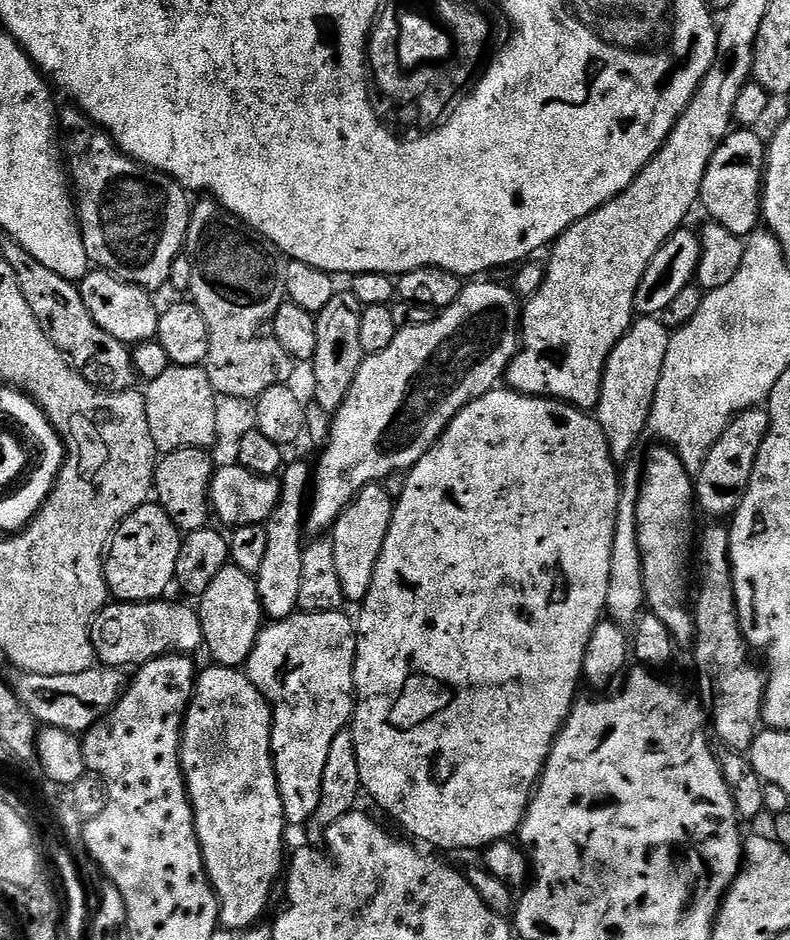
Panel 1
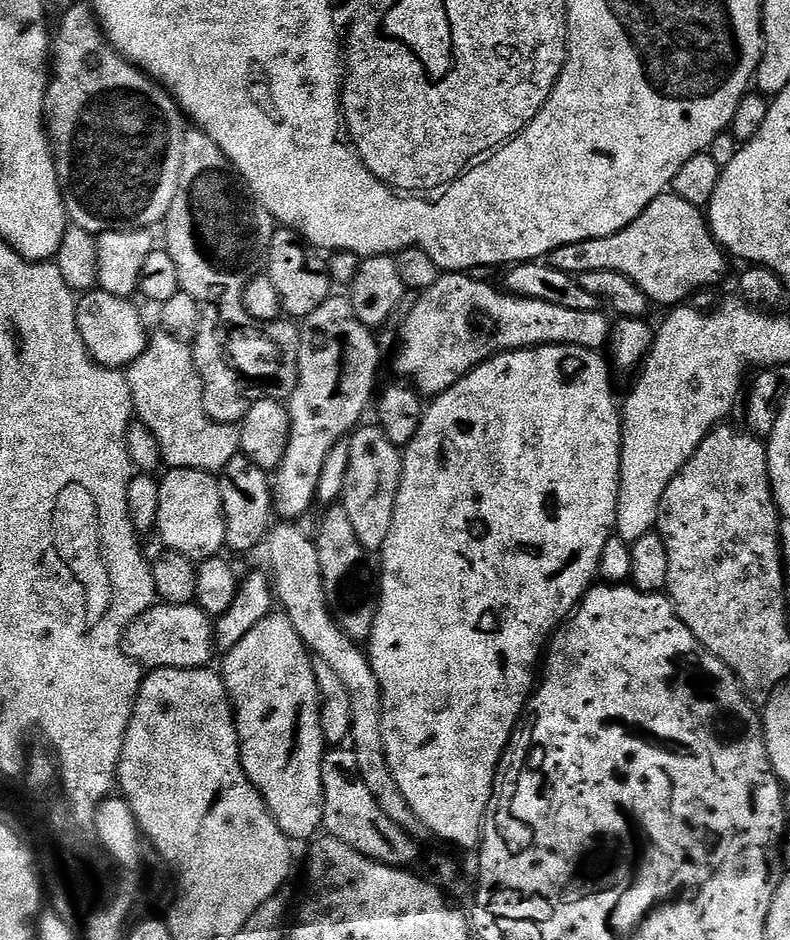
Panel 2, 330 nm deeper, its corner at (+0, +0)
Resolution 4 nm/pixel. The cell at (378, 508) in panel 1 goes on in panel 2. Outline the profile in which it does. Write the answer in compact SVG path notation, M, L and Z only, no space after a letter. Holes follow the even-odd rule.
M379 426L364 427L357 427L348 440L350 462L346 470L342 503L346 514L350 514L358 542L362 542L369 554L376 554L383 549L386 534L390 534L390 522L394 518L396 495L400 489L402 452L392 445Z

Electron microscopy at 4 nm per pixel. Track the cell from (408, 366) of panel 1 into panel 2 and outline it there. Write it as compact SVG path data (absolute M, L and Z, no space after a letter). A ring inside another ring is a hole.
M444 274L441 275L438 282L434 282L434 286L430 286L430 290L419 293L414 310L410 310L410 318L406 318L404 325L398 329L400 336L400 349L396 352L396 368L401 372L405 381L411 382L416 391L428 398L435 398L440 393L450 390L450 386L458 383L464 375L470 370L474 370L482 362L486 362L492 356L497 356L499 352L513 352L515 348L537 348L540 344L573 344L574 346L582 346L589 348L595 352L600 352L609 347L610 341L613 339L613 321L608 321L600 310L566 310L566 306L554 306L554 302L542 302L541 300L531 300L530 298L522 298L514 296L507 291L501 290L499 287L491 288L488 284L483 284L480 280L475 280L472 274Z

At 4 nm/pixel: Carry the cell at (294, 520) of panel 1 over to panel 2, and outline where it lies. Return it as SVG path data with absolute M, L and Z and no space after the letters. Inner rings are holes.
M347 295L329 296L326 302L322 302L322 306L318 306L318 310L314 310L314 314L303 317L299 330L298 382L286 404L290 418L290 442L282 462L271 477L272 507L275 515L284 522L299 521L299 516L306 515L317 501L316 491L322 462L334 445L345 439L361 423L360 415L367 408L369 411L377 391L376 375L380 372L380 344L372 337L375 336L373 329L367 328L354 314L354 306Z

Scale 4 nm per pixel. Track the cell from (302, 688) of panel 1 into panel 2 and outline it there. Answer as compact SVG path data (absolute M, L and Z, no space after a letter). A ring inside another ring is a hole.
M273 614L262 618L223 659L222 675L232 699L242 766L284 835L293 841L311 841L324 822L322 762L326 751L320 721L322 688L316 683L313 657L290 618Z

